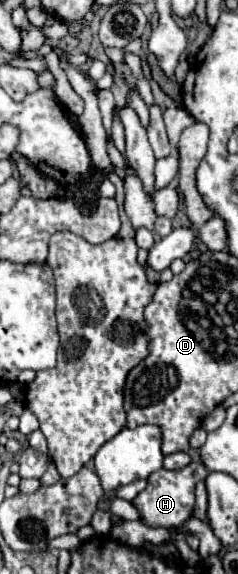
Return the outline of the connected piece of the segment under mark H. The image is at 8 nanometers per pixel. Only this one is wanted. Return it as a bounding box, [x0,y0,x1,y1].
[132,462,208,526]

